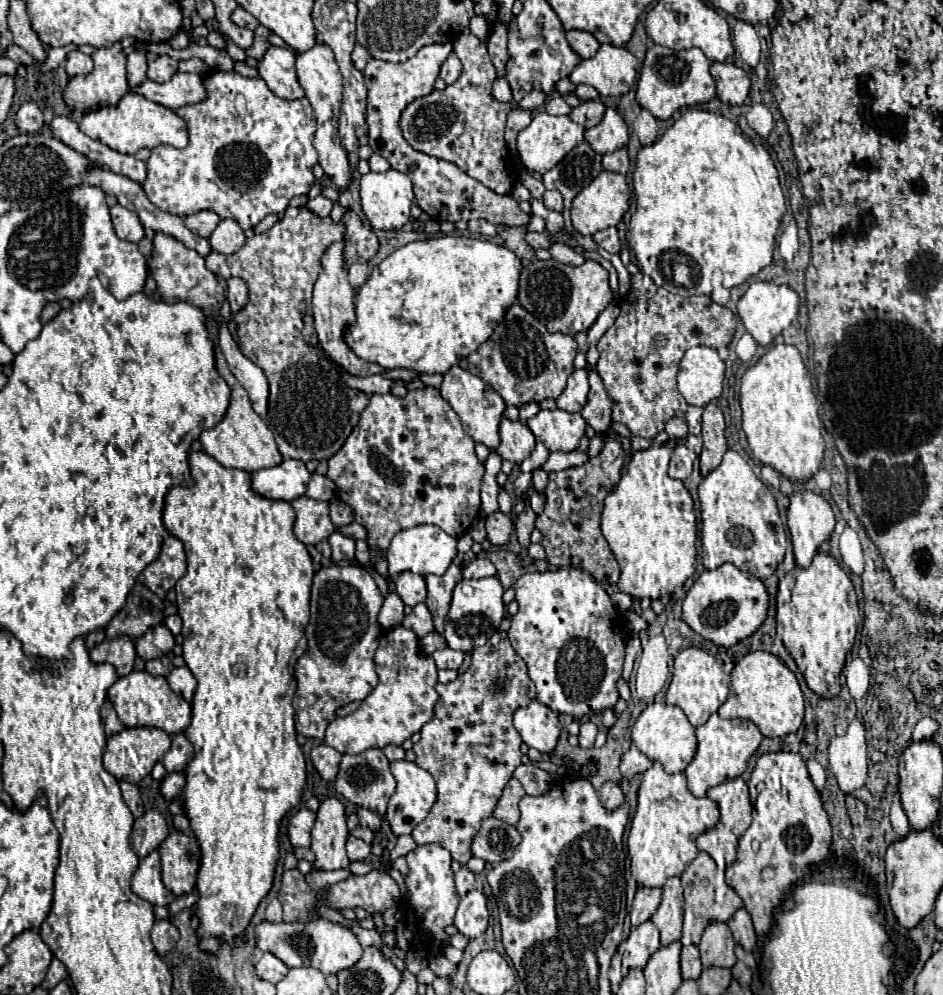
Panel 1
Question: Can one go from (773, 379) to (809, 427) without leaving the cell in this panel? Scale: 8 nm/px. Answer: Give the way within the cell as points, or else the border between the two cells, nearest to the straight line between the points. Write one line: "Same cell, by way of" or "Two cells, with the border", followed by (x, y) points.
Same cell, by way of (793, 407)

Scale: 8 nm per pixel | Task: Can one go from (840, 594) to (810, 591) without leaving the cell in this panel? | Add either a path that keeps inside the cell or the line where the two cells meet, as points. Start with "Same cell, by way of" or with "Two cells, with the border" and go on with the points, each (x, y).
Same cell, by way of (825, 591)

